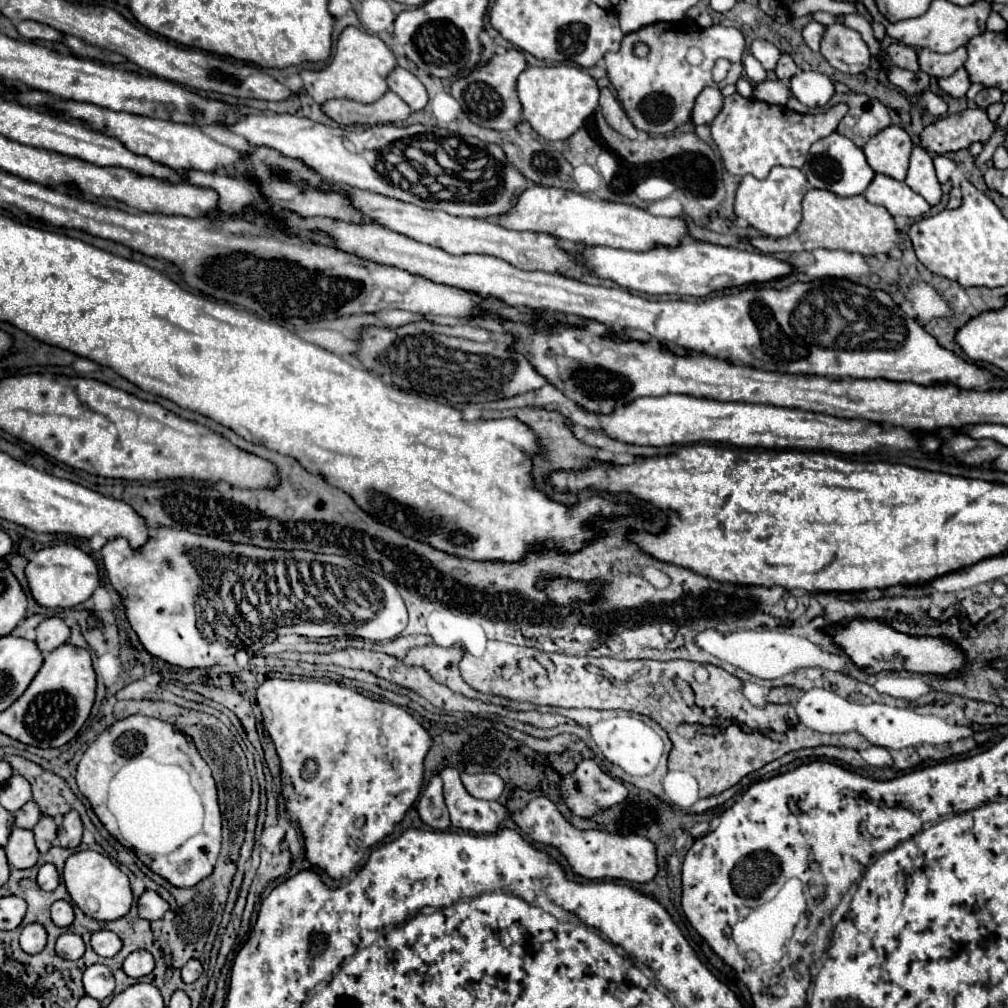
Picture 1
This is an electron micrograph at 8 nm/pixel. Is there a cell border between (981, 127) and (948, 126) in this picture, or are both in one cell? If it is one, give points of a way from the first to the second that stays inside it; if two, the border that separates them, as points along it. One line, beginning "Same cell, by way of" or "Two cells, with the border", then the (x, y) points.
Same cell, by way of (976, 137)

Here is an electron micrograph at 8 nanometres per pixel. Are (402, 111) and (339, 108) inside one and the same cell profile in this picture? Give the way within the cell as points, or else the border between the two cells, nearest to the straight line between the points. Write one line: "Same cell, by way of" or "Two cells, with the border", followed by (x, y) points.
Same cell, by way of (371, 111)

